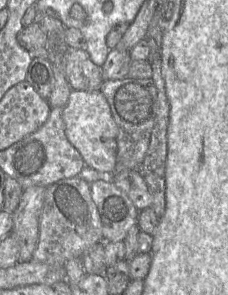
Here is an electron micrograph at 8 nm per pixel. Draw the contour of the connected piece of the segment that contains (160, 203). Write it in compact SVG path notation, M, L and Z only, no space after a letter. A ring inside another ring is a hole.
M153 54L150 63L153 69L152 80L157 89L158 110L155 125L151 132L149 147L139 171L144 177L152 195L151 207L160 220L166 207L165 170L170 105L162 75L161 54Z

